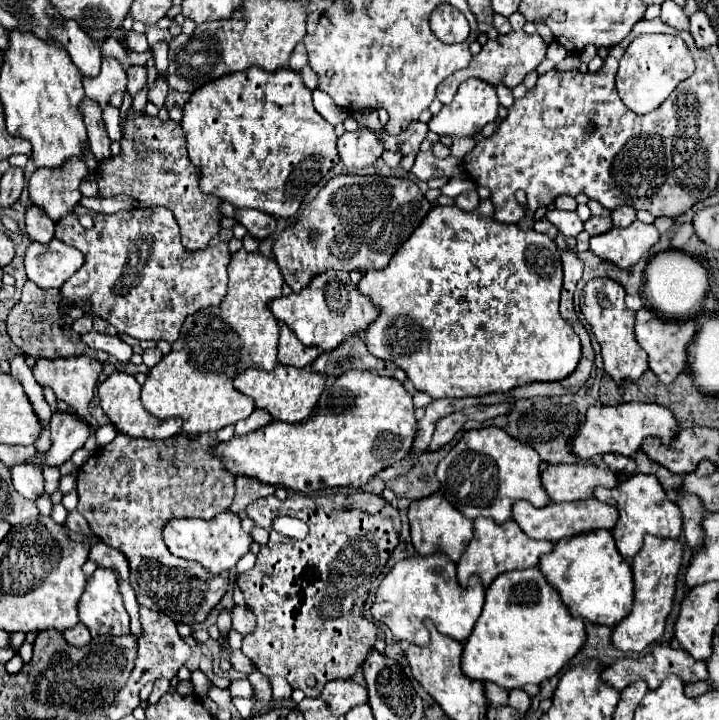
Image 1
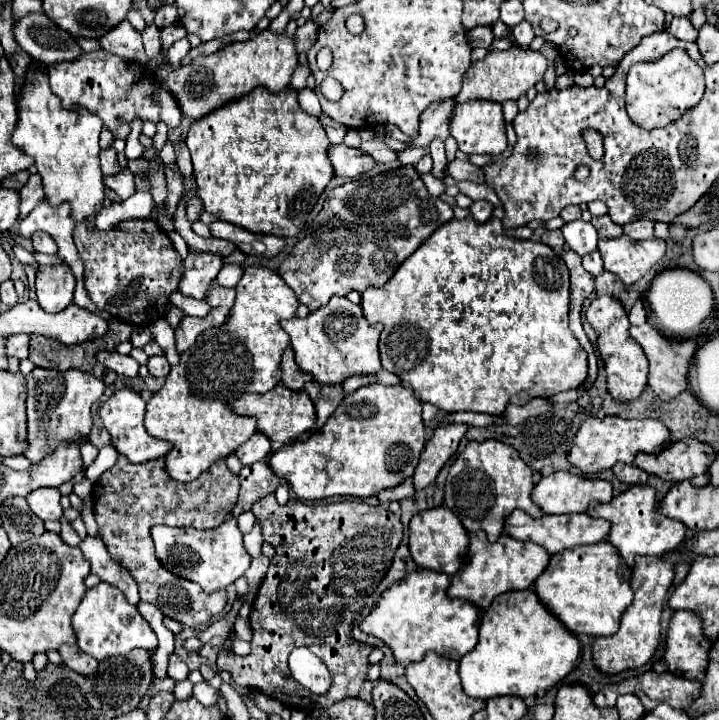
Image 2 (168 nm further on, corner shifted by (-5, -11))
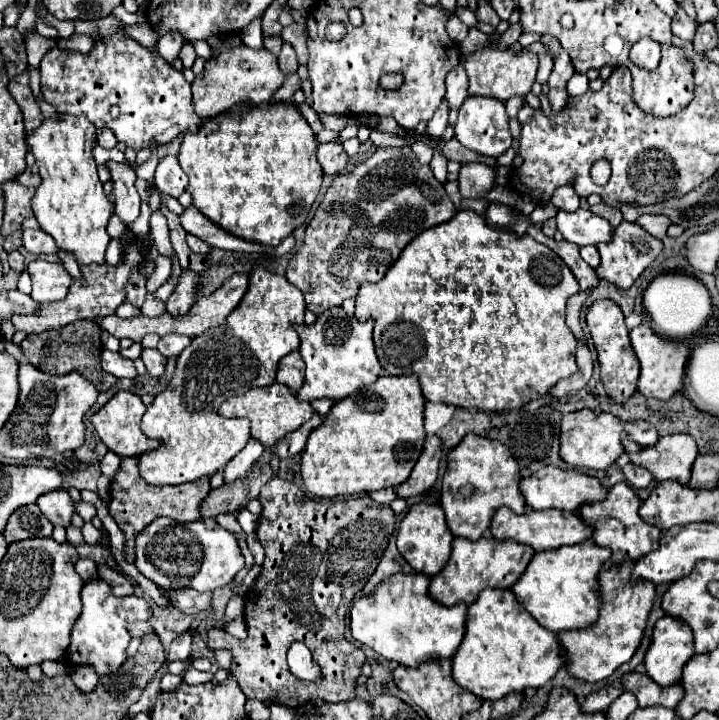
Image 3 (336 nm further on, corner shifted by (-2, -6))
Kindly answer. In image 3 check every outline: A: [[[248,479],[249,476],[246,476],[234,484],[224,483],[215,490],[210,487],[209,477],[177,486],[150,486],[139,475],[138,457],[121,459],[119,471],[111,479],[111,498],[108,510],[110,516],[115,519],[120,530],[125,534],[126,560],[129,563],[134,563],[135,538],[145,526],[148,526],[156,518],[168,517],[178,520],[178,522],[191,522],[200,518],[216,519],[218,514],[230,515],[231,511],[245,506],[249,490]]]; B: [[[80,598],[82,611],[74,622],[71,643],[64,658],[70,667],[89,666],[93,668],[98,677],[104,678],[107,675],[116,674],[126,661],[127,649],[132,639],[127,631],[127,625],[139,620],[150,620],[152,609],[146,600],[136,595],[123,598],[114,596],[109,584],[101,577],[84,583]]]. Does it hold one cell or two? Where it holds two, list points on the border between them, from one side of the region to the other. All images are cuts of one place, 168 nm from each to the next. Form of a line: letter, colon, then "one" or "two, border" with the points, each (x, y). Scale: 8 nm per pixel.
A: two, border (212, 489), (200, 503), (199, 512), (201, 517)
B: one

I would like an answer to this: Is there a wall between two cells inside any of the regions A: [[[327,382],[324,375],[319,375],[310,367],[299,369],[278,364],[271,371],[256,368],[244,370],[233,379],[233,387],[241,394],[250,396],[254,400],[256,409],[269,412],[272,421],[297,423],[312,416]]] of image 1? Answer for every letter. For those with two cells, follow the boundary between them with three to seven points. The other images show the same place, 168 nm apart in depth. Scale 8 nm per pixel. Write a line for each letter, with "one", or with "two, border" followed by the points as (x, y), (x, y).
A: one

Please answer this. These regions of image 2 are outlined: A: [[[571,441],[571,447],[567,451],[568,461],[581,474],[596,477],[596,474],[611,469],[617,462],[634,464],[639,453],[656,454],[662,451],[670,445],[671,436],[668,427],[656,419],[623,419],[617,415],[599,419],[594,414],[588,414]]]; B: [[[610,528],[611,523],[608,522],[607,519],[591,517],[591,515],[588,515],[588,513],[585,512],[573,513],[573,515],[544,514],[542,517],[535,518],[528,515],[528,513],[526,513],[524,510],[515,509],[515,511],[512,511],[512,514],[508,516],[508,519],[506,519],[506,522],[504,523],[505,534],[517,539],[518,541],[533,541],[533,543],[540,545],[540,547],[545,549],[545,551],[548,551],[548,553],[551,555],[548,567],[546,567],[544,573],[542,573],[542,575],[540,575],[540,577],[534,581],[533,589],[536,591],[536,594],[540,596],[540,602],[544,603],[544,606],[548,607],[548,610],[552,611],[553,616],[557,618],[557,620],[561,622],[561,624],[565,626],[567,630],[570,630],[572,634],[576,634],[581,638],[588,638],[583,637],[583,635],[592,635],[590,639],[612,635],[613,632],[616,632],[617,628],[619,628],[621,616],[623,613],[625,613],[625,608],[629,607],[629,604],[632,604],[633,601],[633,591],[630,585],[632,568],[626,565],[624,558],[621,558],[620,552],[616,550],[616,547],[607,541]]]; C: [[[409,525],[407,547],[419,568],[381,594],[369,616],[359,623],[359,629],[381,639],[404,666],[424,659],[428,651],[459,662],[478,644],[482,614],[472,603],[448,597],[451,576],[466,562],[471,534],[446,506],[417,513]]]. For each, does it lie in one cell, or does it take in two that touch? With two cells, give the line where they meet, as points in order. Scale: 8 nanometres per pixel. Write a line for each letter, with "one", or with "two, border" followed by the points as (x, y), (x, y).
A: one
B: two, border (606, 540), (576, 545), (556, 552), (551, 556)
C: two, border (419, 568), (431, 568), (450, 576)

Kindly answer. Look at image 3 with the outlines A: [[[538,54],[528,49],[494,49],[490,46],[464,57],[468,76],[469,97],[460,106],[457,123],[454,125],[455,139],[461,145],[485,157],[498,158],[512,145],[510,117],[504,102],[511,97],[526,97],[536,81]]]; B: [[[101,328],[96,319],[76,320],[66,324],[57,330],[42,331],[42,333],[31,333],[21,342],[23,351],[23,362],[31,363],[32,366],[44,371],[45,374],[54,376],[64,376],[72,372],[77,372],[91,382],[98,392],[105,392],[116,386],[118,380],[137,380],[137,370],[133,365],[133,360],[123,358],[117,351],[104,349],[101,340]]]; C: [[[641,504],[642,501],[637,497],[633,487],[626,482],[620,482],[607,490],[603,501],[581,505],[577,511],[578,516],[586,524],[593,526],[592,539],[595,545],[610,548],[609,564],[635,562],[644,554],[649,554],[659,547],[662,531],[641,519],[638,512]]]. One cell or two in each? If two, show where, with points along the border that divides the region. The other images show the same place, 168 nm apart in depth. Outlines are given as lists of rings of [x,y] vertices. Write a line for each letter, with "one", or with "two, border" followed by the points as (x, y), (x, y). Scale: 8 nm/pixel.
A: two, border (470, 95), (496, 97), (503, 103)
B: two, border (103, 348), (99, 356), (100, 365), (119, 379)
C: one

